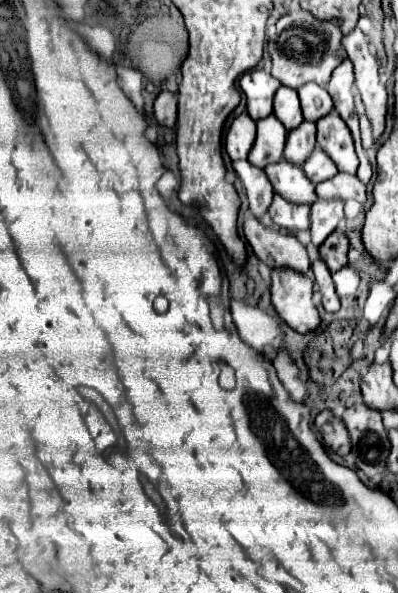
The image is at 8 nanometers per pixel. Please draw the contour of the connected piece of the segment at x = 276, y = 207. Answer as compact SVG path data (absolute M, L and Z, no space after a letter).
M275 193L269 213L273 223L283 229L297 229L297 231L309 229L309 205L289 203L279 193Z

